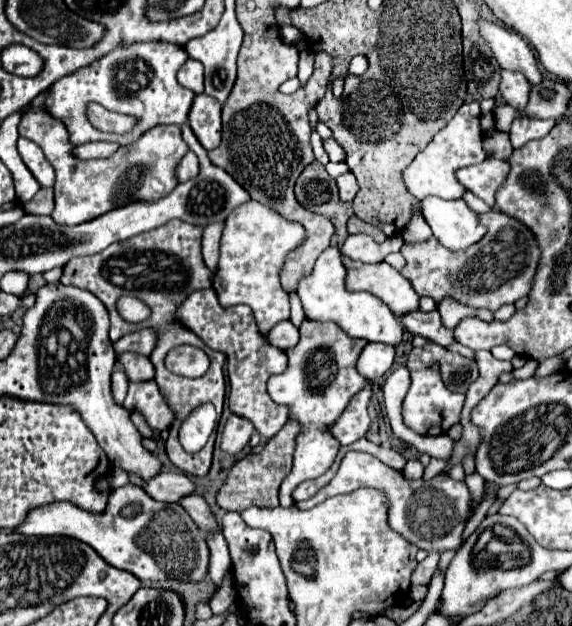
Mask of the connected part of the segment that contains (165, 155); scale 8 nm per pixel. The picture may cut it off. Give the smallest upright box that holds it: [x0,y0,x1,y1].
[18,111,188,225]

